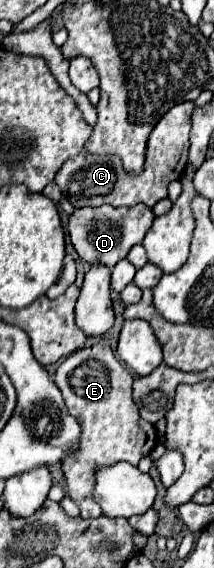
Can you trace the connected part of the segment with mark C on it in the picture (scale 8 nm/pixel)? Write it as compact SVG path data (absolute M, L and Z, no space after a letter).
M183 102L163 114L161 122L155 124L147 150L145 150L145 164L139 174L125 172L121 158L117 156L93 156L93 154L77 154L69 158L61 170L55 174L55 182L61 188L63 196L75 206L135 206L145 204L153 208L155 202L167 198L167 184L177 176L177 164L183 164L183 154L189 148L189 130L191 130L191 110L193 102Z

